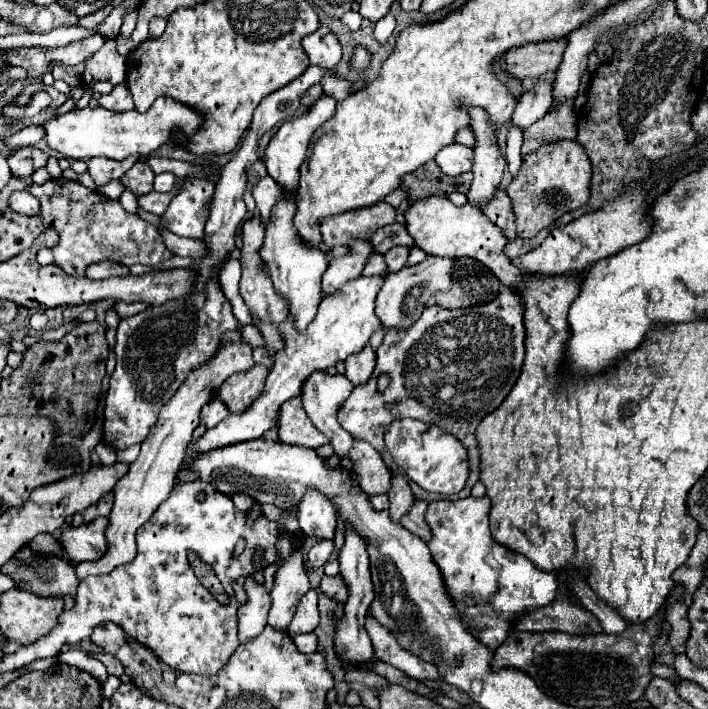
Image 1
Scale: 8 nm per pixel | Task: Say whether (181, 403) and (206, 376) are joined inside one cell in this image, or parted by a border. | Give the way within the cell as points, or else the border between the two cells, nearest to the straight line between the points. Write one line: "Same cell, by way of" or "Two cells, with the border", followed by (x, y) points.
Same cell, by way of (193, 391)

